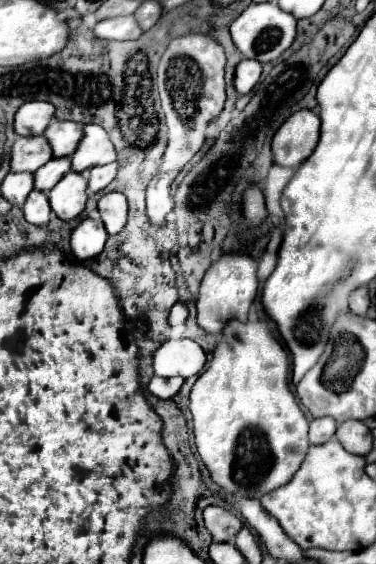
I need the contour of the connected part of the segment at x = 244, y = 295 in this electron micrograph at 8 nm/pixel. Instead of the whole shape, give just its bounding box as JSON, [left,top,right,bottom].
[196,255,258,335]

